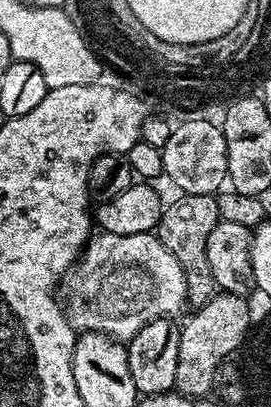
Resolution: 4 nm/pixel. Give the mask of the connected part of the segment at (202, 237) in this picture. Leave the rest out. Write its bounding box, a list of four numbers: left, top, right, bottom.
[156,194,219,305]

